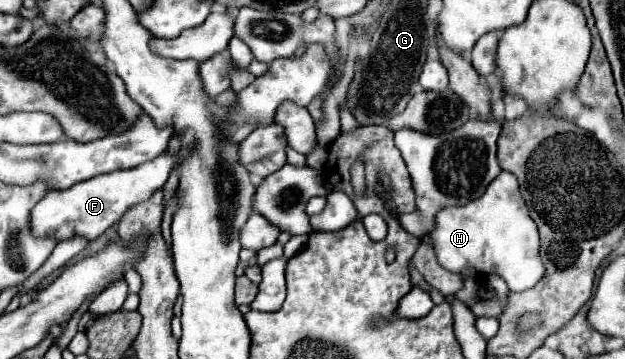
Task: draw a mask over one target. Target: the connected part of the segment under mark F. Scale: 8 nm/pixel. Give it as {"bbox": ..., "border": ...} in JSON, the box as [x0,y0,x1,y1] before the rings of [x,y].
{"bbox":[29,152,181,242],"border":[[[163,152],[163,156],[145,162],[143,166],[95,176],[67,190],[49,190],[31,210],[31,218],[29,218],[31,234],[35,238],[51,238],[55,242],[71,240],[75,236],[85,240],[95,240],[107,228],[117,224],[131,206],[145,202],[151,198],[153,192],[163,190],[171,170],[177,168],[179,164],[181,164],[181,154],[171,156],[169,152]]]}

